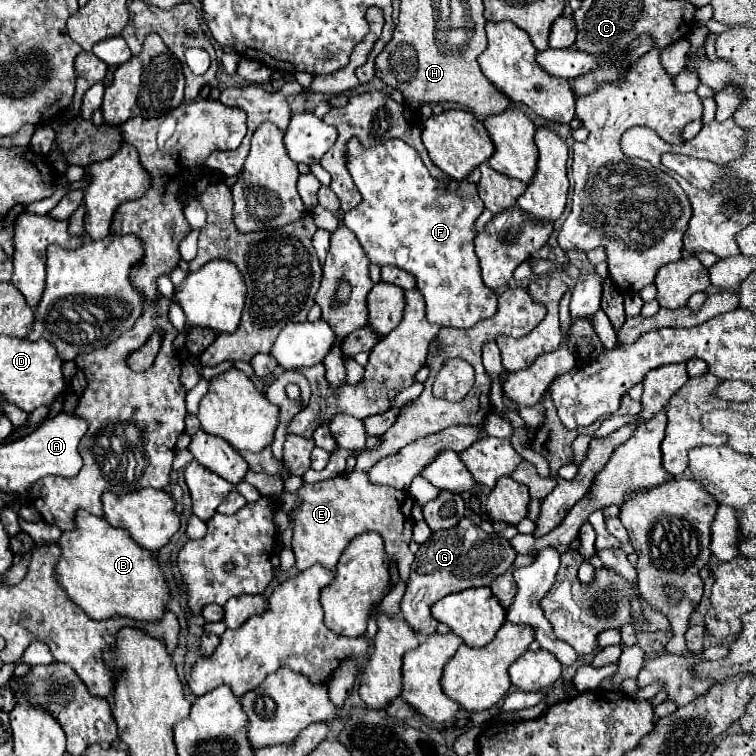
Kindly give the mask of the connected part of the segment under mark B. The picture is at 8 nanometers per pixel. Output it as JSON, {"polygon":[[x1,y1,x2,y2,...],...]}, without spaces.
{"polygon":[[83,509,77,511,73,523,75,529,63,531,57,541,61,557,55,567,55,577,67,597,89,619,125,615,139,621,159,621,163,617,169,591,165,587,157,555,141,549,123,529,111,527,101,517]]}

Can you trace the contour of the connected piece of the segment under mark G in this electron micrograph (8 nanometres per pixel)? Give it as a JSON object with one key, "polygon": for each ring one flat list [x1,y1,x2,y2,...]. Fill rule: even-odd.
{"polygon":[[463,517,459,525,447,531,433,533,415,553,415,561,411,565,411,577,407,591,401,599,401,613,415,631,431,635,437,629,437,621,431,617,431,605,449,593,457,593,469,587,491,585,497,577,501,577,515,561,517,553,513,545,493,533,485,533,471,519]]}

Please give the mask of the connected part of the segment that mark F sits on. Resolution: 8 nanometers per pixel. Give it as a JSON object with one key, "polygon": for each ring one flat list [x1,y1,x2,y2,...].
{"polygon":[[351,139,347,145,347,157,349,173,359,193,363,195,363,201,343,215,343,223,357,235,369,261,381,267,395,265,415,277,417,289,427,303,429,323,437,323,441,327,469,329,481,319,493,317,493,313,497,311,497,295,495,291,489,291,481,281,481,269,477,253,473,249,475,221,485,209,477,193,477,185,469,183,467,179,457,181,449,177,437,181,429,175,415,149,405,145,401,139,393,139,371,149,363,149,357,139]]}

